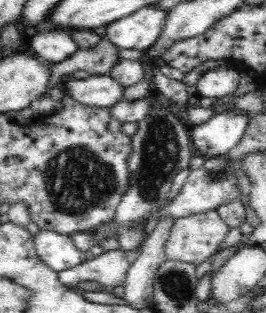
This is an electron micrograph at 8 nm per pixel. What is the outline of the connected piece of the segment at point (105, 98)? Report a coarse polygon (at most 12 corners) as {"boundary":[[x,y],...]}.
{"boundary":[[109,74],[63,82],[74,101],[108,108],[124,89]]}

